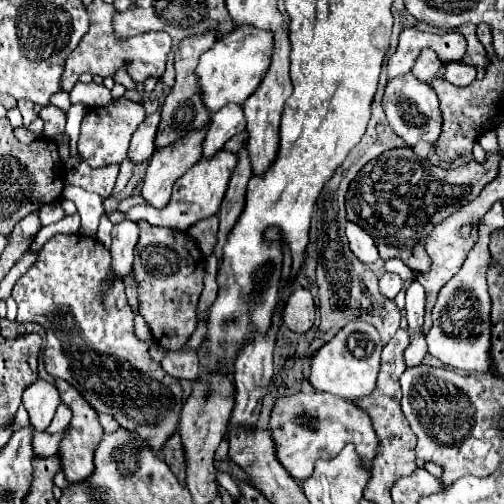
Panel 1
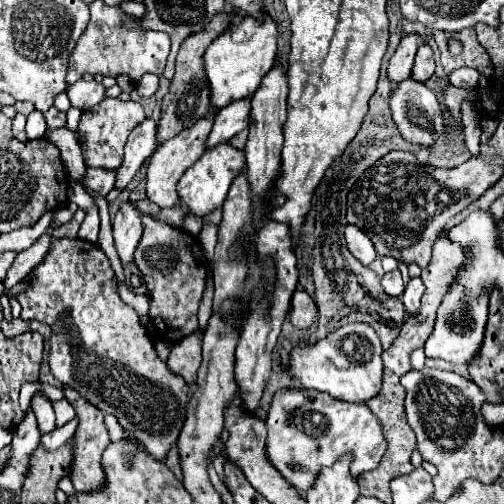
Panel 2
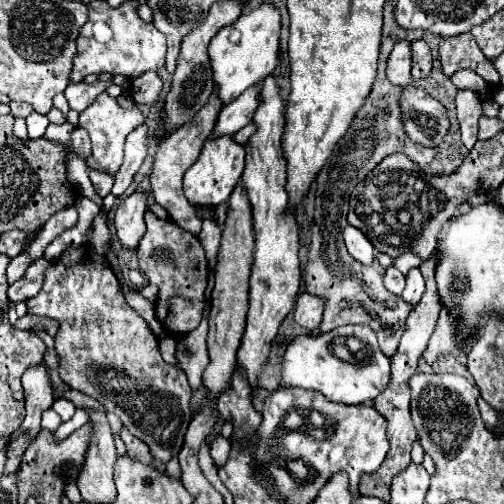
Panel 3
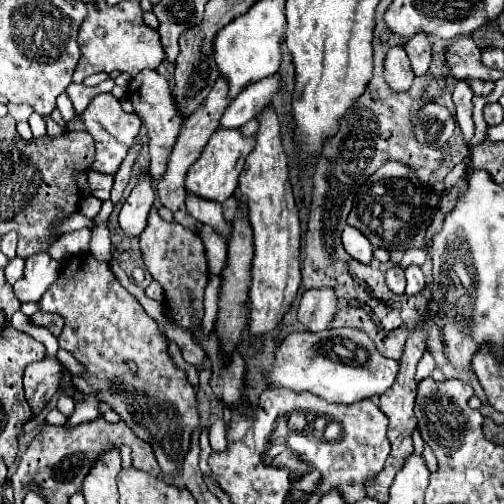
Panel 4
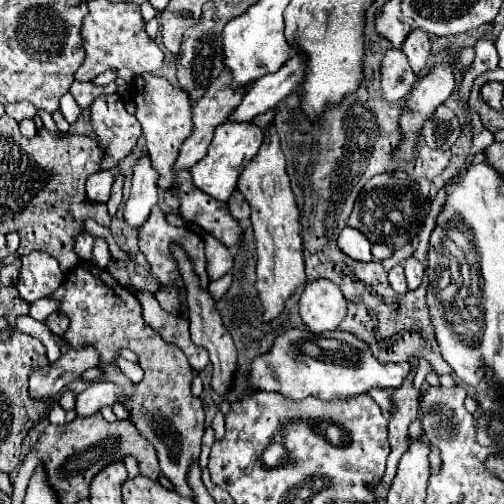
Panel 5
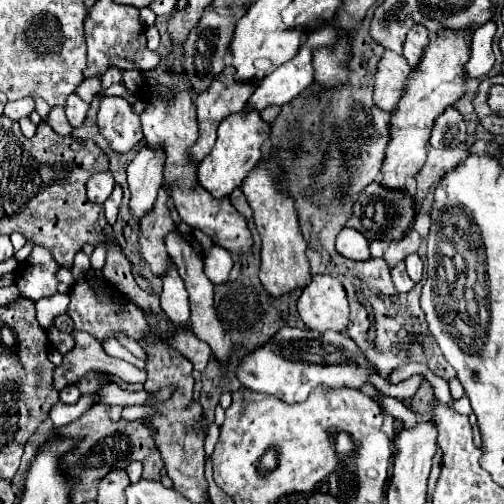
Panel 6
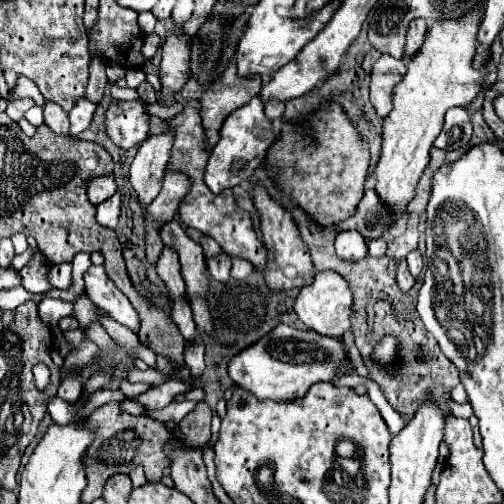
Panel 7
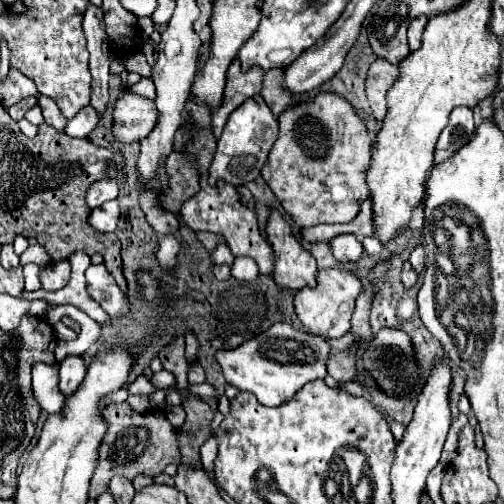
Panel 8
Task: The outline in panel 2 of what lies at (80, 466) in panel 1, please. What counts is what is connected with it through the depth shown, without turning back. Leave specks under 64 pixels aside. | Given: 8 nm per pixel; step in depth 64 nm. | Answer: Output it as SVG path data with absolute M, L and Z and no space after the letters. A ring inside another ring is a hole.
M64 388L64 392L66 392L66 398L72 402L72 406L76 408L76 416L80 418L78 430L76 430L76 434L72 438L74 440L74 462L72 462L70 480L74 482L74 488L80 494L100 492L106 486L106 482L108 482L108 478L104 476L104 466L100 464L100 456L104 454L104 448L108 448L108 442L110 442L108 430L104 426L104 414L94 404L84 400L76 390Z

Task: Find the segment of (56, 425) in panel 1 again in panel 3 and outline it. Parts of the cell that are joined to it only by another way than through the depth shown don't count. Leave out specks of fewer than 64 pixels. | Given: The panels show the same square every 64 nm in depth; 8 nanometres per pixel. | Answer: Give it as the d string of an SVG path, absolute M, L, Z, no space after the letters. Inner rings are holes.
M58 398L54 404L52 404L52 408L60 414L60 418L62 420L68 420L68 418L72 418L72 414L74 414L74 404L70 402L70 400L66 400L66 398Z

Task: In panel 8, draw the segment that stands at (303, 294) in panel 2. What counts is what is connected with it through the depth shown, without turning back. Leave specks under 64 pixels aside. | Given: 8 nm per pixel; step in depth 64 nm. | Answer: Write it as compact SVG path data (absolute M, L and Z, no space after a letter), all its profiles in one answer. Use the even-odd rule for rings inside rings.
M344 268L320 270L316 280L318 280L316 288L304 288L296 294L294 298L296 316L308 328L310 334L316 334L322 338L340 338L350 330L350 318L354 314L356 298L364 290L362 280L358 280L354 272L348 272Z

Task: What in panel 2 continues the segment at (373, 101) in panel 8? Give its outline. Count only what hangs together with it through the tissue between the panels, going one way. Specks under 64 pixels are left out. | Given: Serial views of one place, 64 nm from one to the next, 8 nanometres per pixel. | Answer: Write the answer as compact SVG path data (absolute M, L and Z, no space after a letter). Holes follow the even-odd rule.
M404 36L394 52L394 56L388 62L388 78L394 84L400 84L402 80L406 80L410 76L412 70L412 62L414 62L414 54L418 44L422 44L424 38L422 36Z

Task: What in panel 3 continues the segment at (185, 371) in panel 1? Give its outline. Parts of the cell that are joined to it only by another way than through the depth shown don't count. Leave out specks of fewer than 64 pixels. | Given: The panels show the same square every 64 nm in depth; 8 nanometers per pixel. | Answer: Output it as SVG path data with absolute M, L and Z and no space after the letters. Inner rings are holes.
M208 318L200 322L196 330L192 330L180 344L178 344L178 358L180 358L180 368L186 372L188 382L194 390L200 388L202 382L202 372L204 366L208 364L208 348L206 348L206 338L208 338Z

